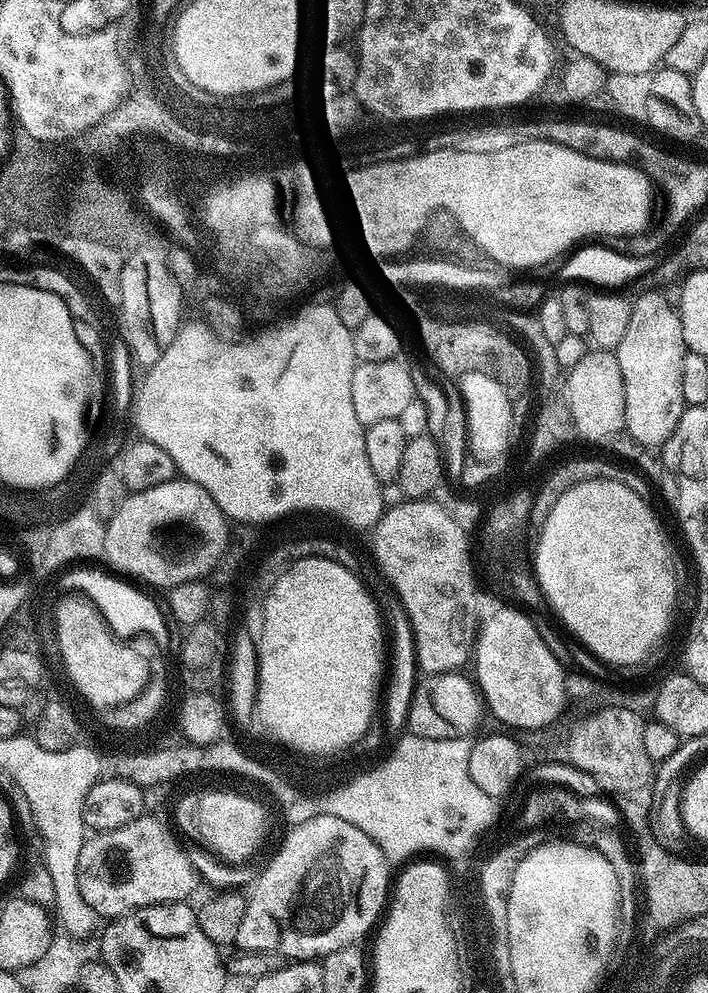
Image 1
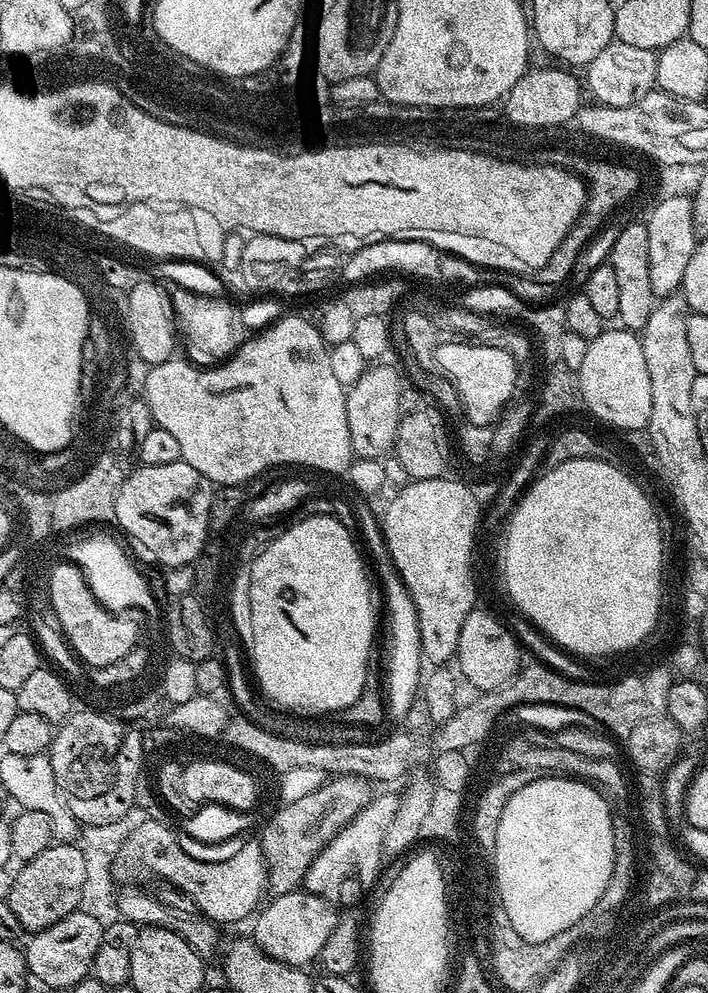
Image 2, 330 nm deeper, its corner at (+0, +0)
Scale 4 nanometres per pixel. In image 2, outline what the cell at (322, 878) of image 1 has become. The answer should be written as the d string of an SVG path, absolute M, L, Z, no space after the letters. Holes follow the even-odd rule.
M373 795L368 805L320 851L318 858L314 858L310 870L304 875L303 887L344 910L358 903L364 892L371 890L380 872L380 860L385 859L384 839L390 830L390 822L394 822L394 814L398 814L400 801L399 795Z

